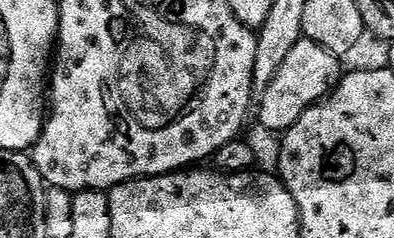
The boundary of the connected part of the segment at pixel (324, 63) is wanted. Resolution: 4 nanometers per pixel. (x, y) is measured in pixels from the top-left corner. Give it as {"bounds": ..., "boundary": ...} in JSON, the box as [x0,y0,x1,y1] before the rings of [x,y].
{"bounds":[256,38,344,134],"boundary":[[[303,38],[292,46],[288,58],[284,58],[280,70],[276,70],[276,78],[272,78],[272,86],[260,98],[256,108],[257,123],[263,124],[268,130],[284,134],[314,104],[326,99],[344,75],[343,61],[333,56],[324,46]]]}

